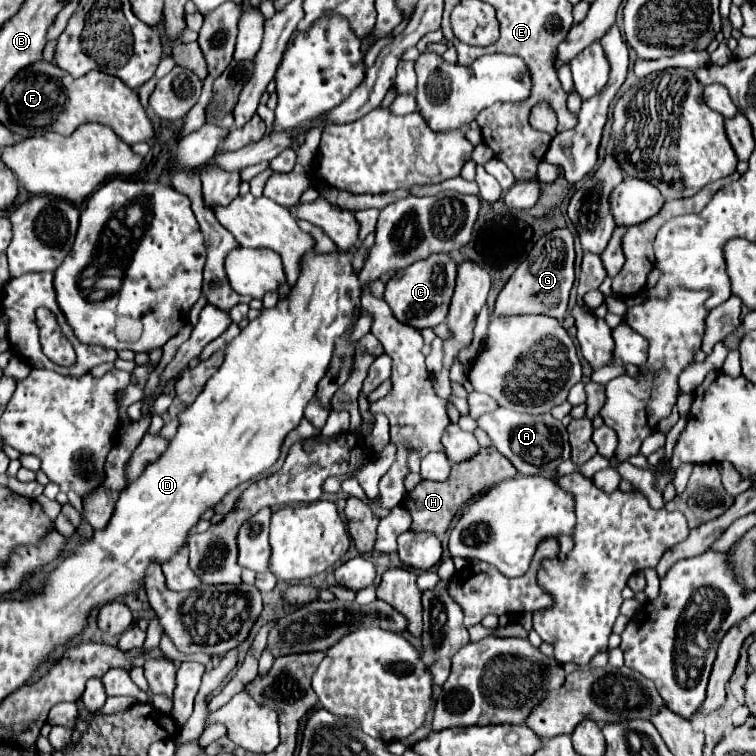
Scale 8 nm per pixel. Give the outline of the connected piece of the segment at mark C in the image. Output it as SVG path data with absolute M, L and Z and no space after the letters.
M449 254L429 256L429 260L419 260L417 264L411 264L409 268L397 272L387 282L385 302L393 308L393 314L397 314L397 320L403 320L405 324L417 330L435 328L447 316L453 288L455 288L455 274L457 274L457 264Z

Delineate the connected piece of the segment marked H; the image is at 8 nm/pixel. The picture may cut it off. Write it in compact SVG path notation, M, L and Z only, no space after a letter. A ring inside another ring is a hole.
M493 446L481 448L473 458L453 464L451 474L445 482L421 480L411 492L405 494L401 506L413 518L413 524L411 524L413 532L425 530L425 532L433 532L437 536L443 536L447 532L447 528L451 526L451 522L455 520L455 516L461 514L461 510L467 502L471 502L475 496L483 494L493 484L499 484L499 482L515 478L515 476L517 476L517 470L513 468L513 464L505 456L501 456Z

